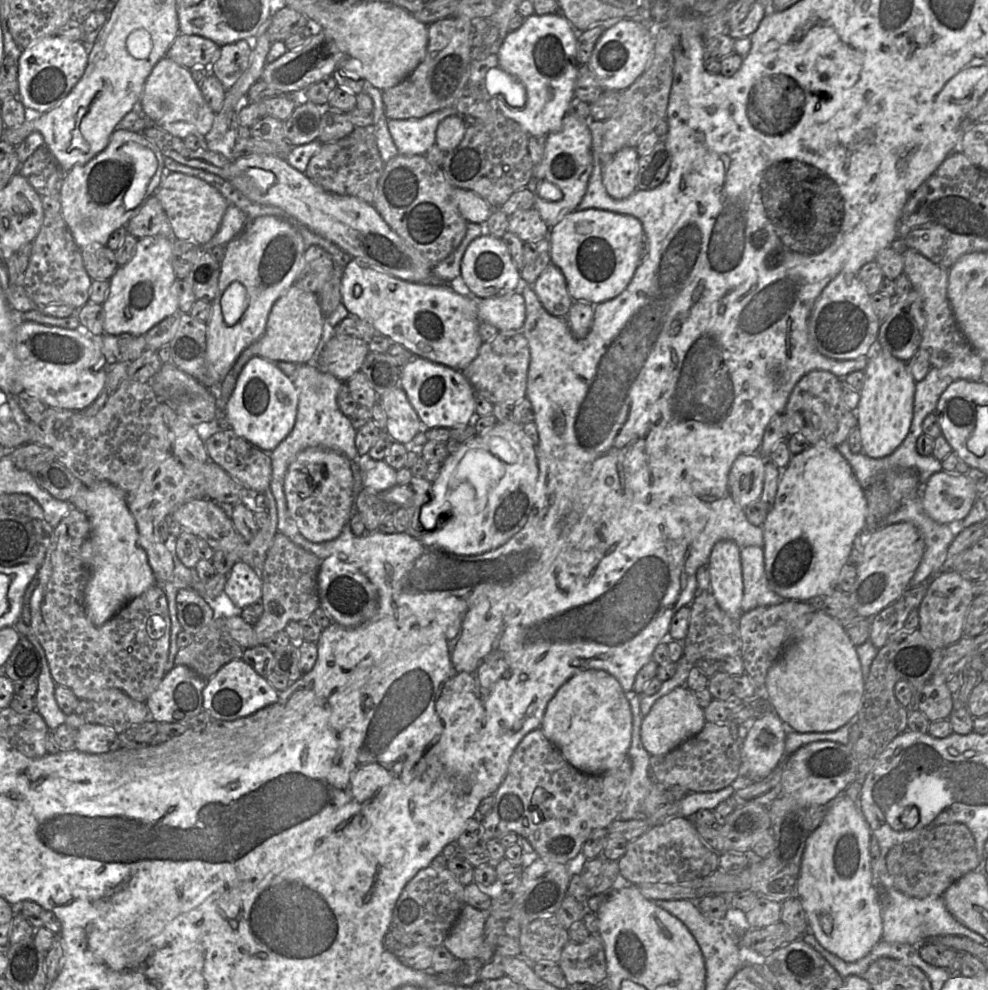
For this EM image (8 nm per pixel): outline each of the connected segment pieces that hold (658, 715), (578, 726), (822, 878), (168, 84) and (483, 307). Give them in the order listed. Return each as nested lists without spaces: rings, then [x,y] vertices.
[[[686,686],[678,687],[659,698],[643,718],[641,740],[650,755],[663,755],[698,734],[705,723],[704,709],[699,706],[694,692]]]
[[[603,670],[577,672],[548,702],[540,729],[566,761],[584,774],[603,774],[628,757],[632,736],[632,712],[615,677]]]
[[[841,794],[834,799],[834,802],[830,803],[828,812],[825,815],[823,821],[818,826],[818,828],[811,832],[808,836],[801,860],[798,879],[798,898],[801,901],[807,917],[807,930],[809,928],[808,933],[812,933],[823,948],[846,962],[855,962],[863,958],[882,939],[882,912],[878,900],[877,887],[876,884],[874,884],[874,877],[870,867],[869,845],[871,834],[871,830],[861,813],[860,799],[859,805],[857,805],[853,800],[844,794]]]
[[[166,55],[157,62],[148,76],[140,104],[154,126],[182,140],[188,135],[205,136],[211,130],[216,116],[205,101],[199,84],[192,78],[190,69],[177,64]]]
[[[518,292],[500,297],[477,299],[477,309],[479,320],[495,326],[499,331],[520,331],[526,319],[525,299]]]

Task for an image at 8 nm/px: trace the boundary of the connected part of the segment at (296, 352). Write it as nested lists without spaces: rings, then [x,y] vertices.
[[[293,284],[273,304],[268,315],[264,334],[243,350],[232,369],[219,383],[215,383],[209,388],[216,399],[216,419],[214,419],[214,423],[218,425],[217,409],[218,414],[225,411],[238,377],[251,358],[257,356],[271,362],[285,361],[297,365],[313,363],[313,359],[322,344],[323,327],[324,315],[317,295]]]

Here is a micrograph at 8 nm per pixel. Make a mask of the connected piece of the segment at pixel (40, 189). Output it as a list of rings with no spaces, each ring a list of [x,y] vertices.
[[[44,144],[40,146],[18,169],[40,196],[60,194],[65,170]]]

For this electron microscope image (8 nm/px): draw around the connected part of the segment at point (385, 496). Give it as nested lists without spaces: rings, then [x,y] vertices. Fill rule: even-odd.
[[[412,477],[403,485],[395,485],[377,493],[385,504],[396,504],[409,514],[408,533],[413,538],[420,538],[427,533],[420,520],[422,506],[430,500],[431,483],[425,478]]]

